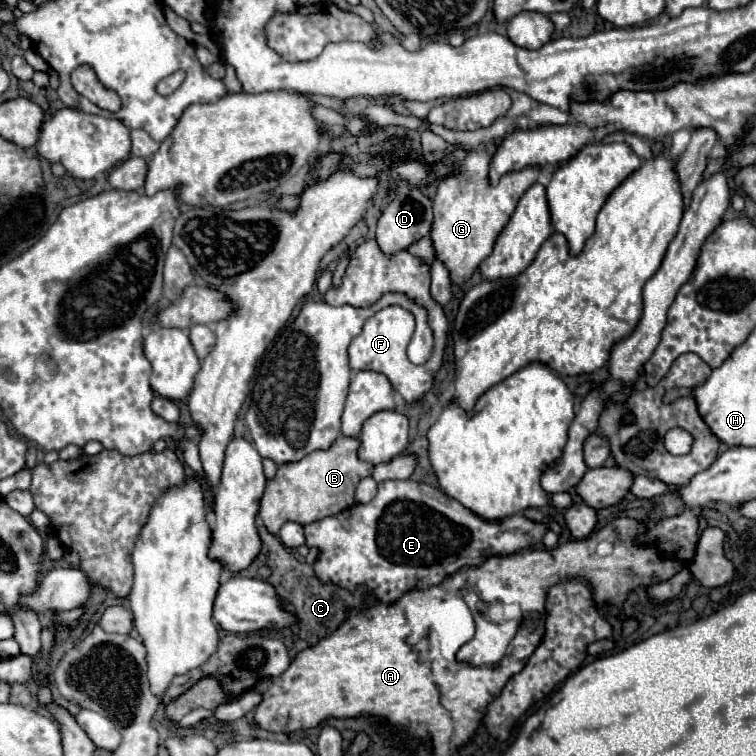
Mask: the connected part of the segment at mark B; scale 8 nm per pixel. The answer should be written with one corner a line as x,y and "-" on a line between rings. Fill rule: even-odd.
340,436
328,450
316,450
298,462
280,464
276,476
268,480
260,502
260,518
266,530
278,536
284,522
298,522
304,526
352,508
358,482
372,472
372,464
360,462
360,458
356,458
356,450
356,438

